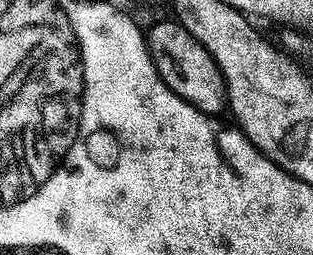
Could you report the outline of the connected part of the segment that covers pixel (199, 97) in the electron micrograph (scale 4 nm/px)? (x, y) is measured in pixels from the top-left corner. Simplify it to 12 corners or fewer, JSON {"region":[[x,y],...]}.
{"region":[[181,23],[146,38],[170,90],[207,115],[225,110],[214,57]]}

